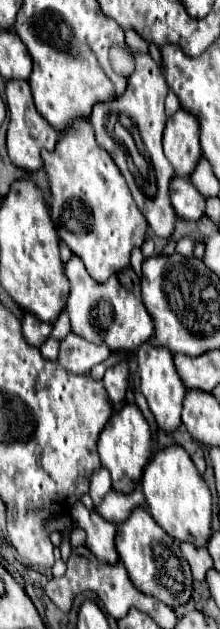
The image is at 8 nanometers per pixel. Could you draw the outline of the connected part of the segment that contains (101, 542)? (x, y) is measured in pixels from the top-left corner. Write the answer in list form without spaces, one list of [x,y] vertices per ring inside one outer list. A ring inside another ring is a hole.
[[[82,503],[72,507],[72,521],[76,527],[86,531],[86,547],[102,561],[102,563],[116,563],[118,553],[114,545],[116,525],[102,519],[96,511],[88,511]]]

